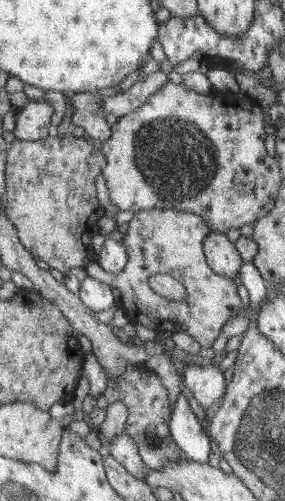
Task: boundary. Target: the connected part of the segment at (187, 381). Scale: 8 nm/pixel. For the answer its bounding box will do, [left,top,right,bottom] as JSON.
[181,366,226,409]

